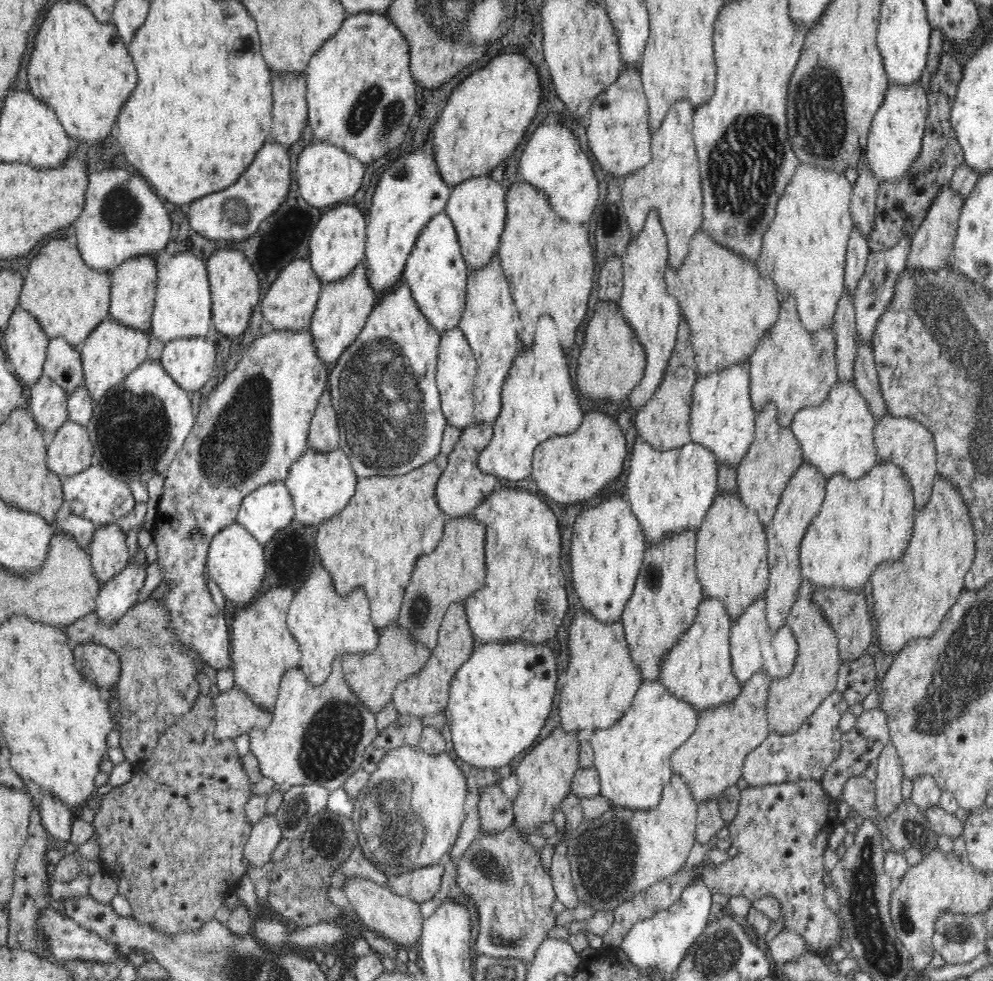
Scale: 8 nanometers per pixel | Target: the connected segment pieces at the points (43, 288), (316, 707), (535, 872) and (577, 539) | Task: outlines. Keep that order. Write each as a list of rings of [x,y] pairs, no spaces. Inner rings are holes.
[[[55,236],[41,246],[28,265],[23,275],[19,305],[40,323],[49,340],[60,337],[80,350],[92,332],[110,317],[110,291],[110,273],[88,268],[81,252],[70,247],[67,236]]]
[[[340,656],[334,658],[330,676],[320,686],[310,684],[300,668],[286,670],[280,680],[279,694],[274,708],[273,719],[268,728],[250,730],[249,750],[259,760],[260,772],[278,786],[280,784],[286,787],[318,784],[330,791],[342,787],[346,779],[361,768],[363,752],[379,734],[375,721],[376,714],[370,712],[346,684]]]
[[[516,822],[498,835],[482,833],[481,838],[476,838],[459,857],[456,876],[457,885],[462,889],[462,899],[474,904],[478,910],[479,936],[477,944],[474,944],[474,952],[496,958],[515,958],[529,964],[546,939],[547,932],[554,927],[556,914],[552,912],[552,904],[556,895],[551,871],[544,869],[540,850],[528,844],[527,838],[520,833],[520,828],[516,827]]]
[[[626,495],[600,496],[596,506],[584,509],[575,520],[574,536],[572,536],[572,580],[574,590],[583,610],[591,612],[598,622],[621,622],[621,617],[628,600],[633,596],[636,576],[640,572],[644,558],[646,542],[642,527],[634,516]]]

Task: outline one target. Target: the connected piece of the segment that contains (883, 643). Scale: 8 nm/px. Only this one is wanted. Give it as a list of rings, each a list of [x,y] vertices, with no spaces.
[[[936,474],[930,500],[915,512],[914,526],[910,542],[904,550],[904,556],[896,562],[882,562],[874,568],[868,586],[872,586],[872,612],[878,622],[878,646],[876,650],[896,655],[906,644],[916,638],[930,638],[940,630],[944,616],[957,604],[960,592],[965,588],[964,579],[975,558],[975,532],[972,526],[966,501],[959,494],[956,485]]]

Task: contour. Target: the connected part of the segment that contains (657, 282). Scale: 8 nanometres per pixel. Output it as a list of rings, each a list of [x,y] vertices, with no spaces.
[[[652,208],[652,212],[648,212],[640,234],[631,236],[621,257],[624,288],[622,288],[619,308],[626,323],[634,329],[634,333],[646,353],[644,376],[638,387],[634,388],[627,398],[630,403],[629,407],[637,411],[652,399],[663,382],[664,372],[673,358],[672,354],[676,347],[678,325],[683,320],[678,301],[667,291],[665,272],[669,260],[669,246],[658,213],[654,212],[654,209]]]

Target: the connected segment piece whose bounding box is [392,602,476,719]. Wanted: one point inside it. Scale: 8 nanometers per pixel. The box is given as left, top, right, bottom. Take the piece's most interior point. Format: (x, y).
(426, 693)

